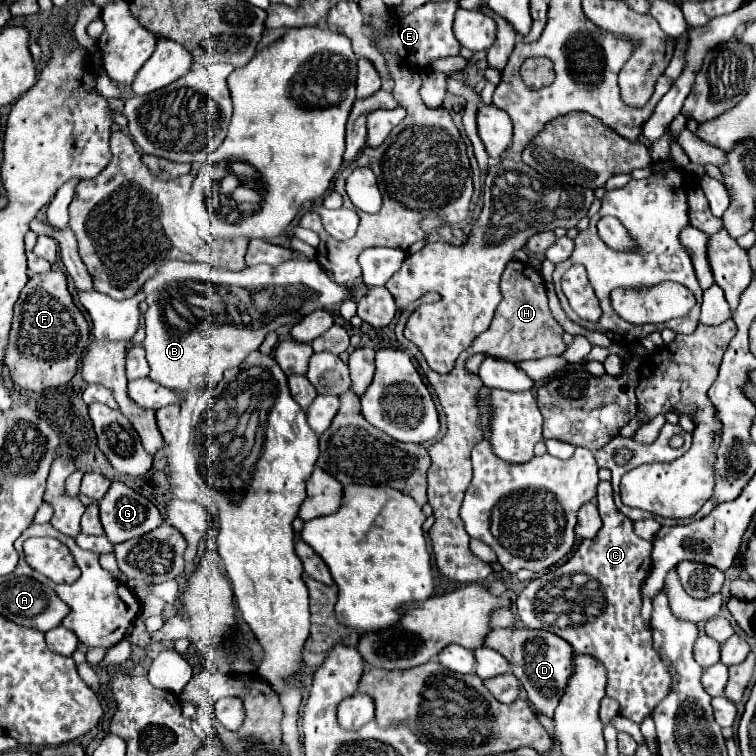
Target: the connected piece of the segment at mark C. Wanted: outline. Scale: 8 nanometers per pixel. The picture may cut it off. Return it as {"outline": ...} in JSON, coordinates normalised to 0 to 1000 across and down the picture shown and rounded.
{"outline":[[[807,636],[791,639],[788,660],[796,684],[796,700],[791,702],[791,708],[786,713],[772,713],[757,731],[757,737],[746,745],[733,747],[725,755],[709,761],[685,787],[683,803],[693,829],[730,835],[749,845],[762,864],[775,864],[796,874],[804,885],[802,919],[820,930],[823,948],[836,951],[847,959],[857,946],[862,946],[868,933],[886,917],[889,909],[886,882],[876,874],[873,864],[862,853],[862,827],[854,827],[847,813],[847,776],[862,750],[862,716],[847,713],[839,705],[839,692],[823,676],[817,676],[810,660]]]}

